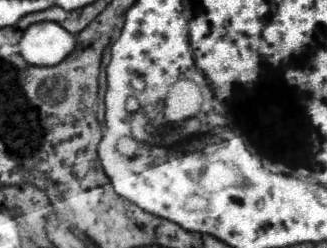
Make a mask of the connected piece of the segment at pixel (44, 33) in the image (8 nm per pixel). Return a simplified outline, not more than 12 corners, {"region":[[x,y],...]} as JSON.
{"region":[[59,23],[25,29],[19,53],[29,65],[57,65],[77,37]]}

